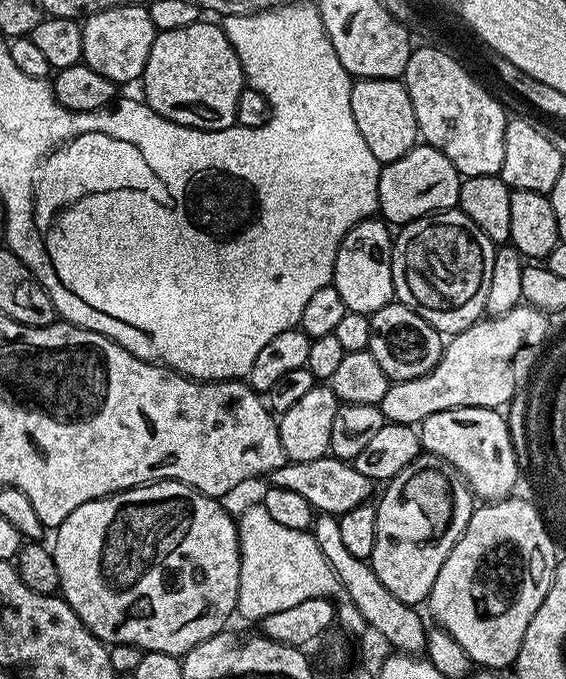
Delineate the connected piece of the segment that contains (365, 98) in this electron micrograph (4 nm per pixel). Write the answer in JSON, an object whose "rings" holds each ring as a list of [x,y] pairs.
{"rings":[[[353,79],[350,90],[350,111],[353,112],[354,122],[362,134],[362,142],[370,146],[370,154],[378,158],[381,166],[402,158],[402,154],[416,147],[421,139],[420,127],[414,118],[414,102],[410,102],[410,94],[403,79]]]}

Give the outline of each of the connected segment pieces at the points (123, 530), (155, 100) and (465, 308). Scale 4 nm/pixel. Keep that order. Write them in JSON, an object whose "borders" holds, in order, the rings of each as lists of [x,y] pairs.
{"borders":[[[[159,480],[153,484],[139,484],[137,488],[127,488],[112,496],[103,496],[86,502],[61,522],[55,529],[56,541],[51,541],[54,566],[58,566],[59,595],[78,614],[89,632],[111,646],[113,644],[133,644],[144,652],[161,652],[183,658],[198,642],[225,631],[227,622],[236,612],[238,582],[240,581],[240,535],[236,529],[237,521],[223,508],[221,501],[214,496],[202,494],[198,489],[186,486],[177,480]]],[[[204,23],[156,33],[144,67],[142,99],[170,122],[213,132],[236,124],[238,94],[242,94],[246,81],[242,62],[223,27]]],[[[459,210],[433,212],[431,216],[423,216],[417,220],[412,220],[410,223],[403,225],[395,233],[392,242],[392,277],[394,278],[395,299],[410,310],[414,310],[414,314],[421,316],[427,324],[434,326],[437,332],[443,334],[445,337],[451,338],[457,336],[462,330],[474,326],[485,315],[486,294],[490,290],[490,274],[494,270],[494,254],[496,250],[497,245],[493,244],[490,238],[486,238],[486,234],[482,234],[482,230],[478,230],[478,226],[474,226],[474,222],[470,222],[470,218],[465,212]]]]}

